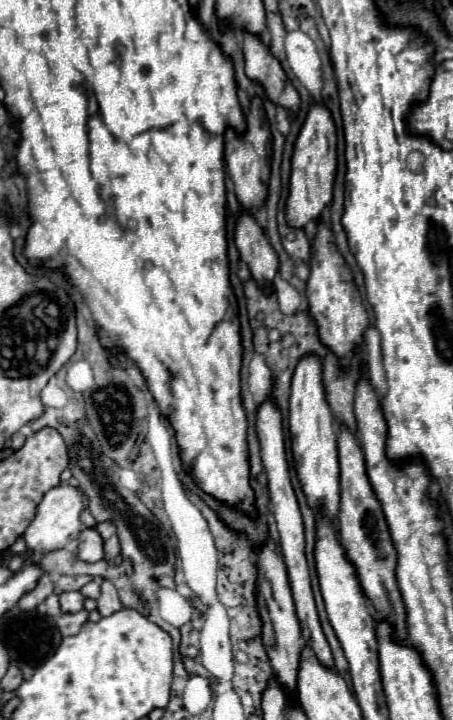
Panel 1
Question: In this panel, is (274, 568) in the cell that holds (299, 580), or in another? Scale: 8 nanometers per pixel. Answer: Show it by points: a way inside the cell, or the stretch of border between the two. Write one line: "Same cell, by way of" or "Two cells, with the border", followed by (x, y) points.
Two cells, with the border (281, 556), (286, 566), (294, 607), (306, 646)

